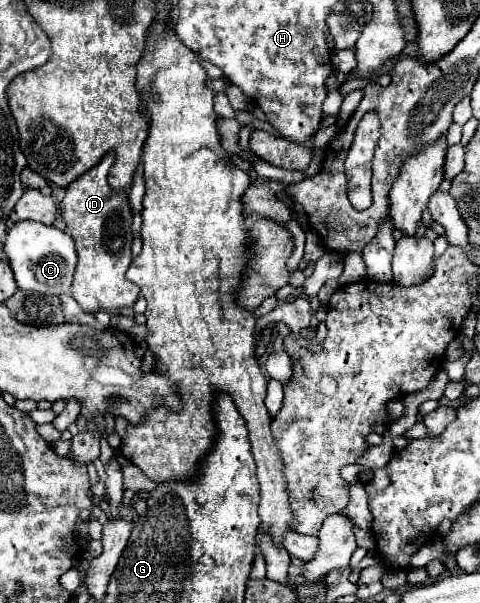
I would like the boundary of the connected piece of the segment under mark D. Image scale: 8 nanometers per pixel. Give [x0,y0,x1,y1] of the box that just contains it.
[60,154,140,312]

